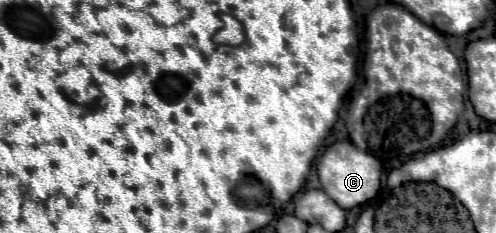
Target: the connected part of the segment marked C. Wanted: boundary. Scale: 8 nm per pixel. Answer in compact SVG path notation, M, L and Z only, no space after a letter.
M348 140L334 142L318 160L316 170L318 170L318 178L324 192L328 192L328 196L332 196L332 200L336 200L336 204L340 204L340 208L344 210L366 204L378 194L380 170L382 170L380 162L372 154L362 152Z

